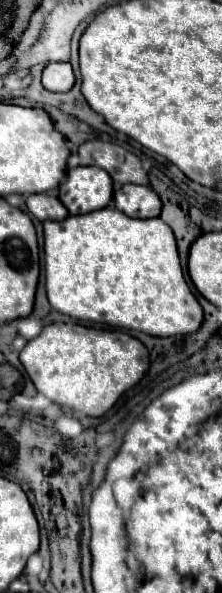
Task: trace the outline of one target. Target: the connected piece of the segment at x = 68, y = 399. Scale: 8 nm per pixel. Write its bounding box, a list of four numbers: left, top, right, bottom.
[21,323,149,417]

